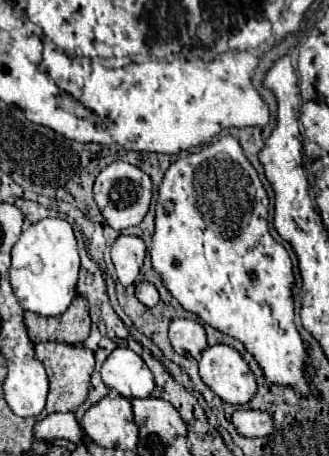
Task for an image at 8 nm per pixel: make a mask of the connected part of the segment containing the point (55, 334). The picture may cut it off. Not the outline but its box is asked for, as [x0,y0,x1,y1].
[23,296,89,344]

